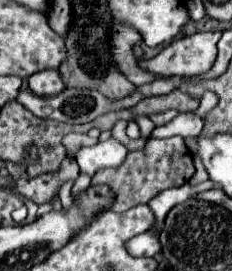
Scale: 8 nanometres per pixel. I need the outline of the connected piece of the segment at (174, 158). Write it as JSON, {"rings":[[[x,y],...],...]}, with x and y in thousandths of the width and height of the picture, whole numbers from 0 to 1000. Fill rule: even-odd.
{"rings":[[[724,506],[724,513],[638,513],[621,550],[560,557],[517,616],[491,624],[431,624],[397,653],[397,683],[457,675],[491,705],[491,756],[483,779],[552,779],[586,756],[638,749],[690,705],[733,690],[776,690],[810,675],[836,646],[836,594],[784,506]]]}

